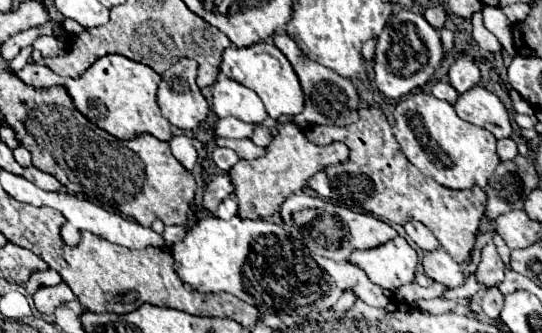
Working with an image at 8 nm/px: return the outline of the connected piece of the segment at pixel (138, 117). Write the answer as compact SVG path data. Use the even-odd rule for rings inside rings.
M122 55L100 57L78 79L60 77L48 67L40 67L40 65L26 65L22 71L16 73L16 77L32 87L54 87L54 85L66 87L66 91L74 101L74 107L86 119L90 119L94 125L108 131L116 139L134 139L136 135L142 135L142 133L150 133L160 141L170 141L172 137L170 123L162 117L156 101L160 75L152 71L148 65L130 61L128 57L122 57Z

